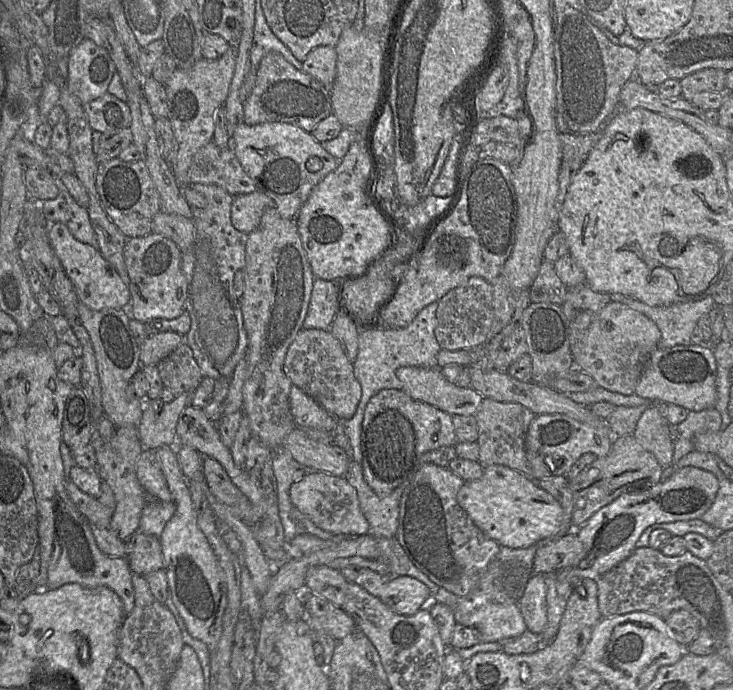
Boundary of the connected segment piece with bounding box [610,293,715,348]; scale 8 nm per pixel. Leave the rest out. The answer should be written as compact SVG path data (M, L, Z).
M621 293L610 294L611 301L620 302L651 319L661 332L659 346L671 348L677 345L692 345L691 334L698 320L707 315L715 302L711 295L692 302L675 303L669 306L649 306Z

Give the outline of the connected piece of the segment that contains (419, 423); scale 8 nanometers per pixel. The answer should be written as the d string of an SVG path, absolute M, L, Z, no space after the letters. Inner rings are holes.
M380 390L369 399L361 425L360 464L364 479L377 495L385 496L412 479L423 454L457 443L450 414L412 398L404 390Z

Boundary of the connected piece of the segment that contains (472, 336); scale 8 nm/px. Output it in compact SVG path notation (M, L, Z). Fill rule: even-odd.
M470 277L465 284L450 290L438 301L435 337L441 349L456 351L484 344L494 316L493 287L482 277Z

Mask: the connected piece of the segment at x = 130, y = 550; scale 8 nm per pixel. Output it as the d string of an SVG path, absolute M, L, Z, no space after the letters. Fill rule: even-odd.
M137 529L125 542L125 558L132 573L146 575L163 567L159 537Z

